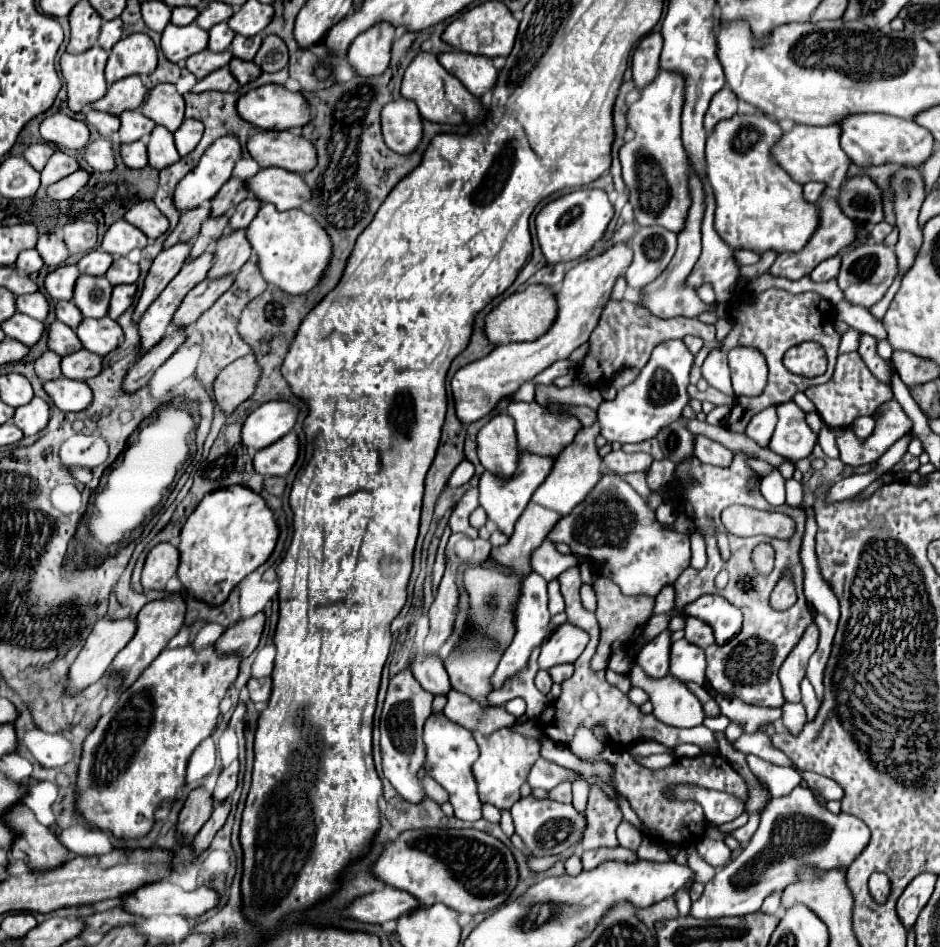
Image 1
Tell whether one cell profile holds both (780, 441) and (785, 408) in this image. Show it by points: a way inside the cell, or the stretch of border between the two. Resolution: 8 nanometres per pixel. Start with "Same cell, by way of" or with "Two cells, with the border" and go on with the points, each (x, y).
Same cell, by way of (782, 425)

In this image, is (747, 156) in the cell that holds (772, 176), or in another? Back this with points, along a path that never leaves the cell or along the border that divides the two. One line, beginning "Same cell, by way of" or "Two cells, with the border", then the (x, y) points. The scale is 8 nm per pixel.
Same cell, by way of (767, 166)

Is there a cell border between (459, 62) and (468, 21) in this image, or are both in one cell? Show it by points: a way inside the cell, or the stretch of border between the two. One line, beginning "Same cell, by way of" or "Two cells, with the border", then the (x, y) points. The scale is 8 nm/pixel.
Two cells, with the border (454, 49), (458, 51), (463, 51), (464, 53), (472, 53), (472, 55), (483, 55), (484, 57), (492, 58)

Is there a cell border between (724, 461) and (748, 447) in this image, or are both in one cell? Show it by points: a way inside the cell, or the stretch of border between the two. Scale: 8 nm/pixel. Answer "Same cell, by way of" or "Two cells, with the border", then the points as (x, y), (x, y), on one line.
Two cells, with the border (696, 436), (703, 435), (704, 437), (713, 439), (714, 441), (717, 441), (718, 443), (724, 445), (724, 447), (727, 447), (734, 454)

